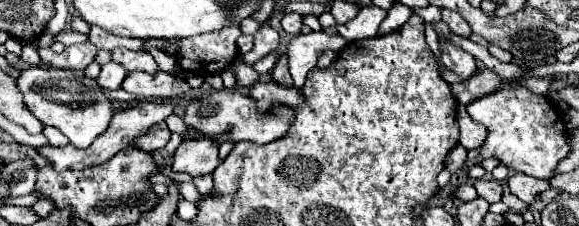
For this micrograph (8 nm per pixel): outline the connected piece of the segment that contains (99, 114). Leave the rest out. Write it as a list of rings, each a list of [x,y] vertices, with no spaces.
[[[31,67],[21,73],[21,77],[17,79],[17,87],[25,95],[27,109],[43,125],[57,127],[77,149],[87,149],[101,133],[105,133],[115,115],[113,101],[107,99],[105,91],[97,85],[97,81],[87,79],[83,71],[43,71],[41,67]]]

